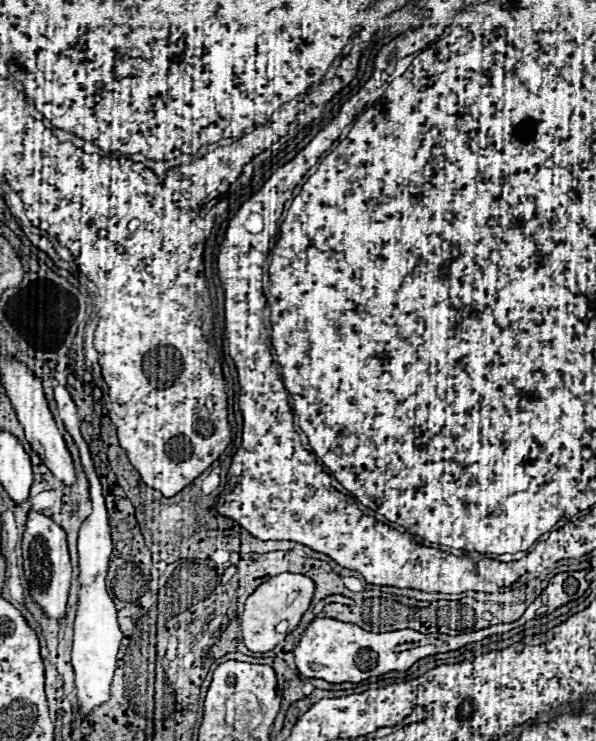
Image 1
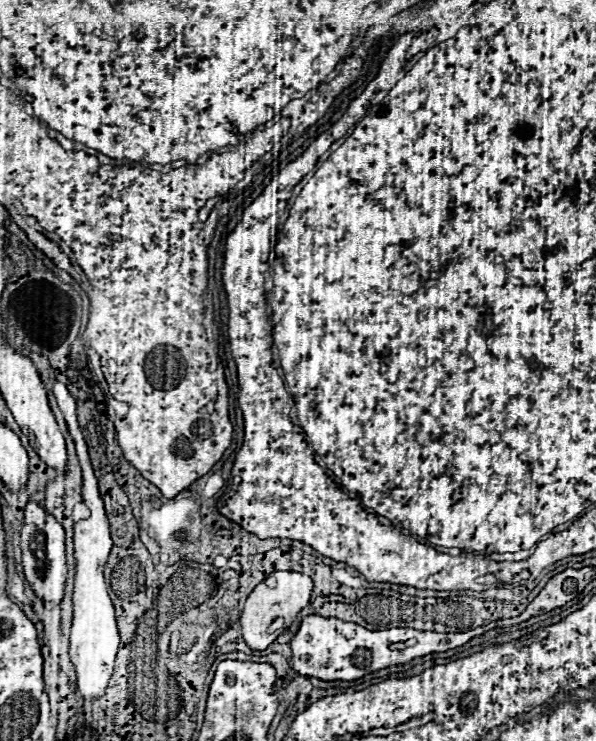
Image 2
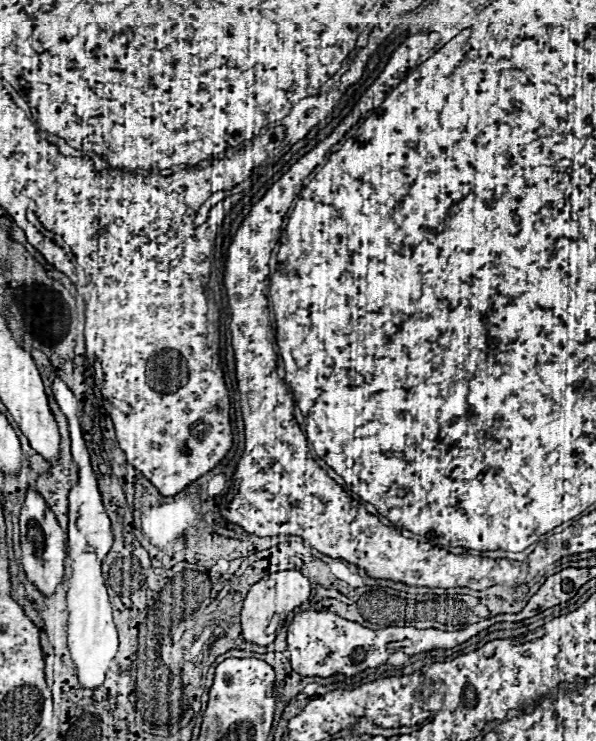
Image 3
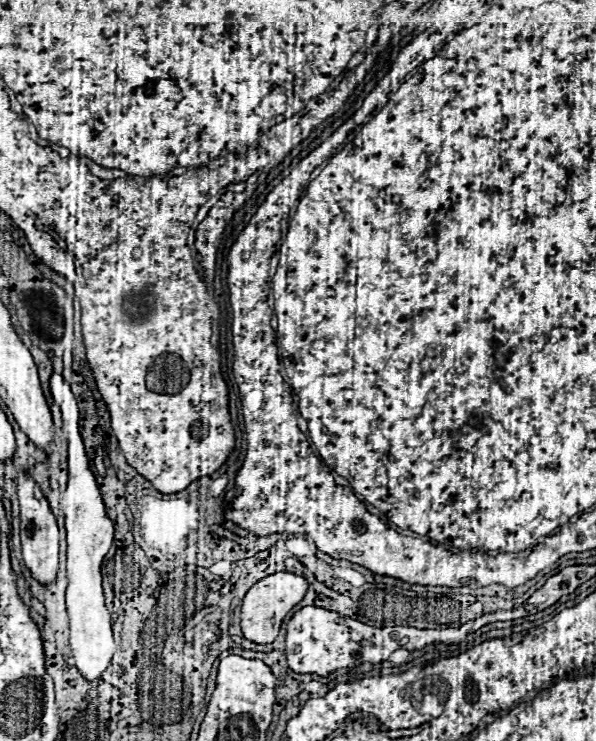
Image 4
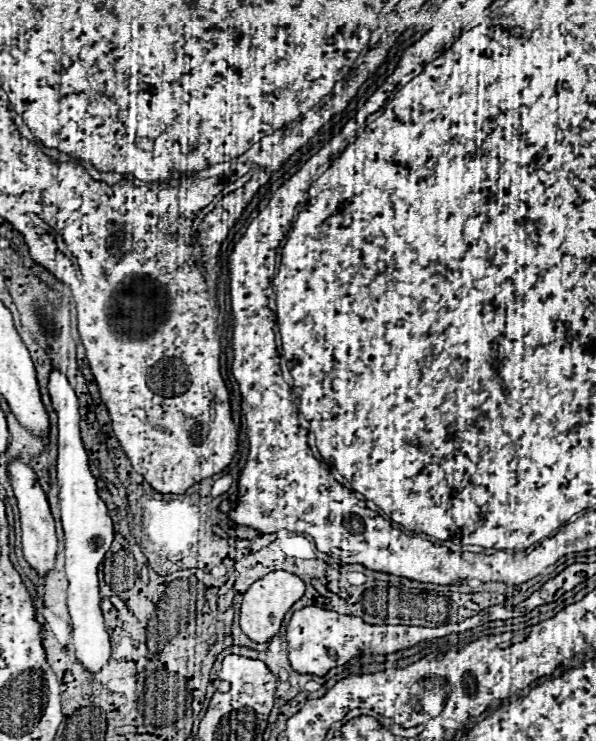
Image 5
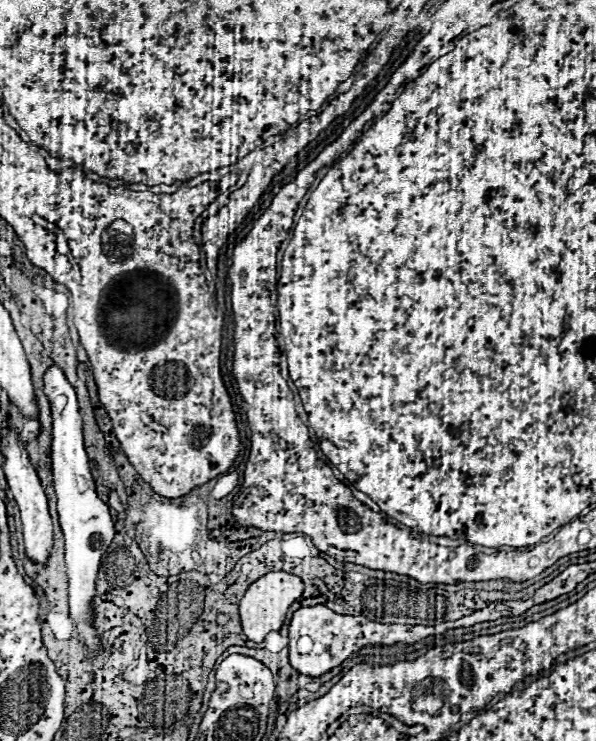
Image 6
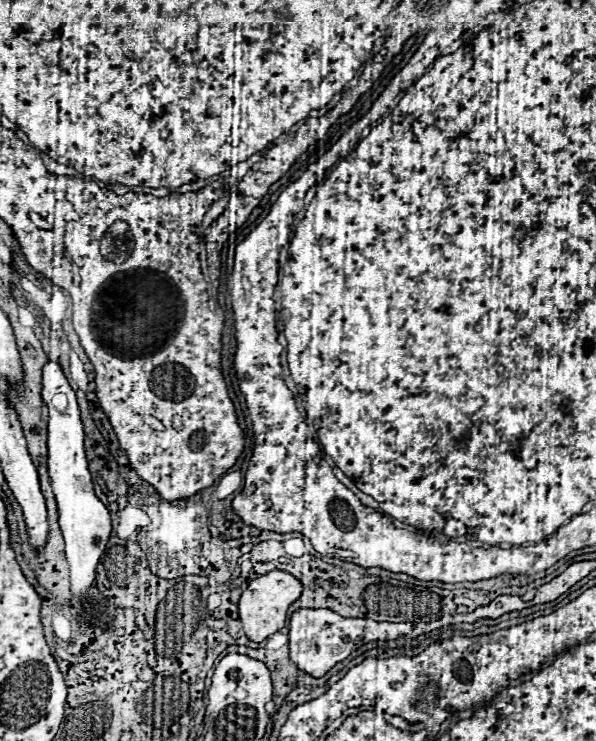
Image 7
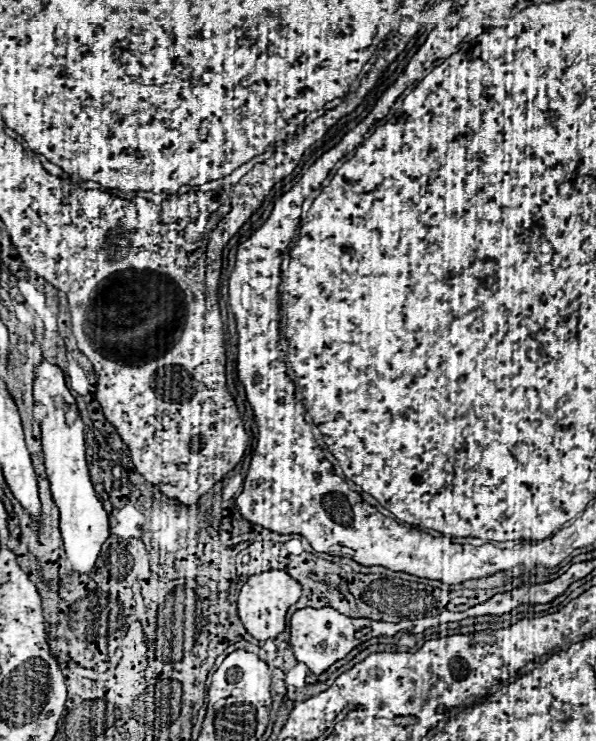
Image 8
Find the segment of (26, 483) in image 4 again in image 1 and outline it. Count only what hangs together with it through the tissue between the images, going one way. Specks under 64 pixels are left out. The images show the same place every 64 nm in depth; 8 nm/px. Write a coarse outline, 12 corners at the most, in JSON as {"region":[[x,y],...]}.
{"region":[[30,510],[22,536],[30,596],[64,618],[72,564],[64,530]]}

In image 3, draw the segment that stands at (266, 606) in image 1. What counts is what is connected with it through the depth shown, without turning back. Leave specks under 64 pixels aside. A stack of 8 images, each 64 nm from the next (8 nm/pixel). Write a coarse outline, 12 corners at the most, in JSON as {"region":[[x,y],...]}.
{"region":[[296,570],[276,572],[242,602],[242,636],[268,644],[270,620],[310,596]]}

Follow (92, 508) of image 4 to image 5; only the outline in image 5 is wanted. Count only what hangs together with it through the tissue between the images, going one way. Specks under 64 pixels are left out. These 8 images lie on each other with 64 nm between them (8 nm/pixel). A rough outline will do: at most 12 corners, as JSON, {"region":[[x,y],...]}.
{"region":[[48,374],[78,660],[110,658],[98,566],[114,524],[80,438],[78,398]]}

